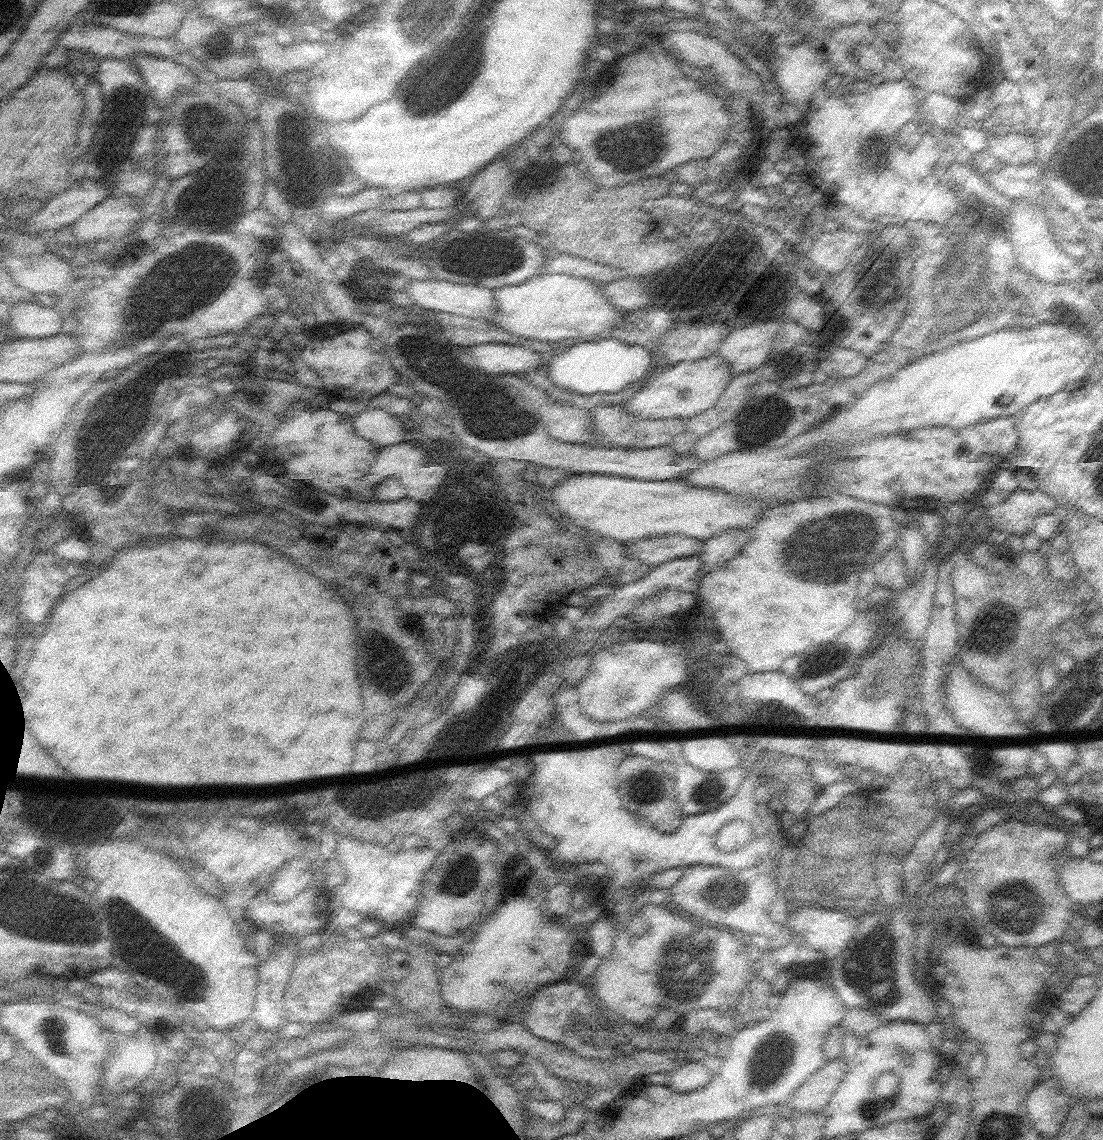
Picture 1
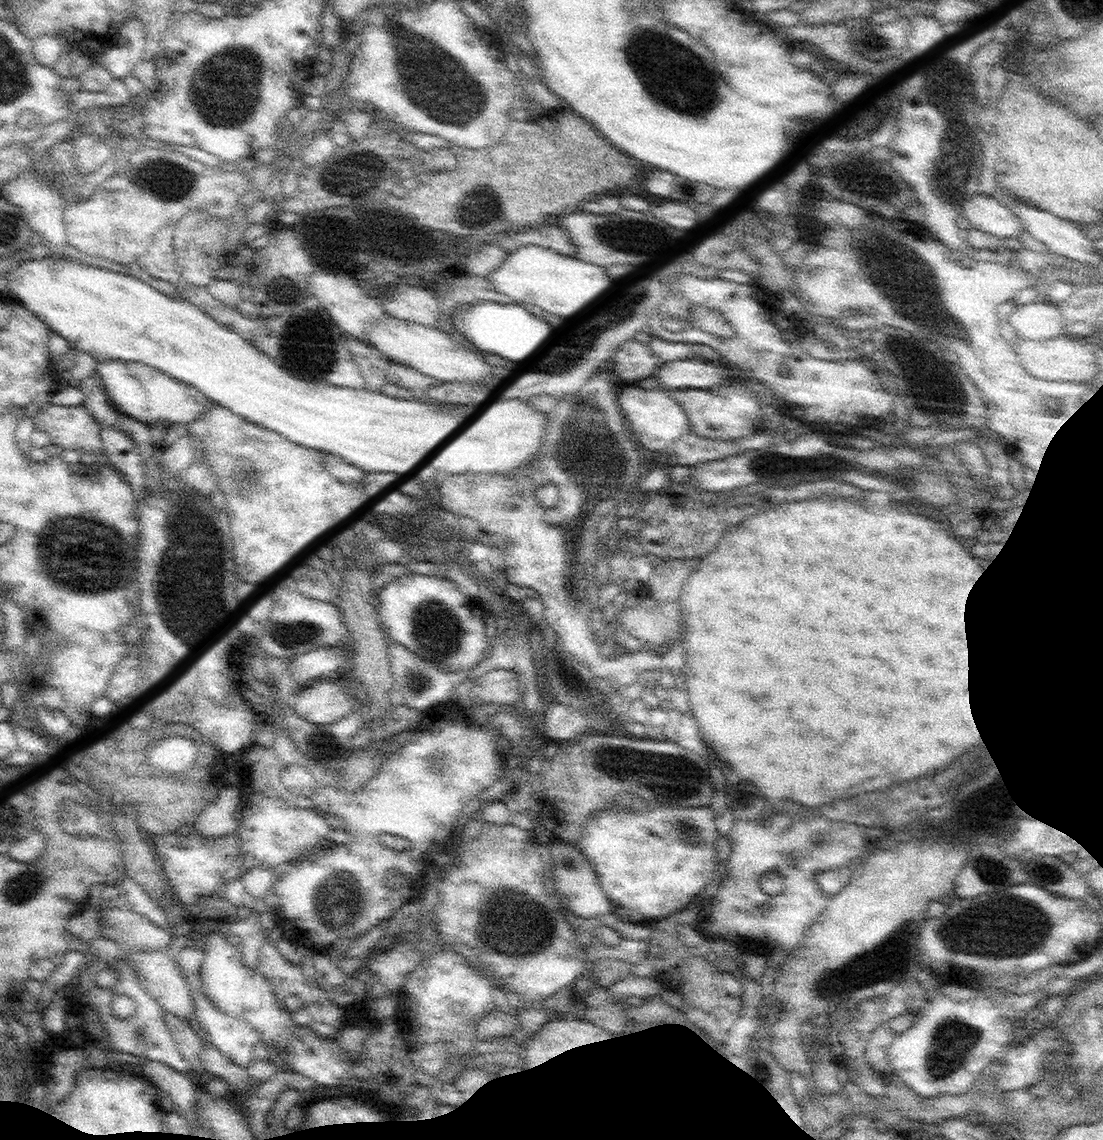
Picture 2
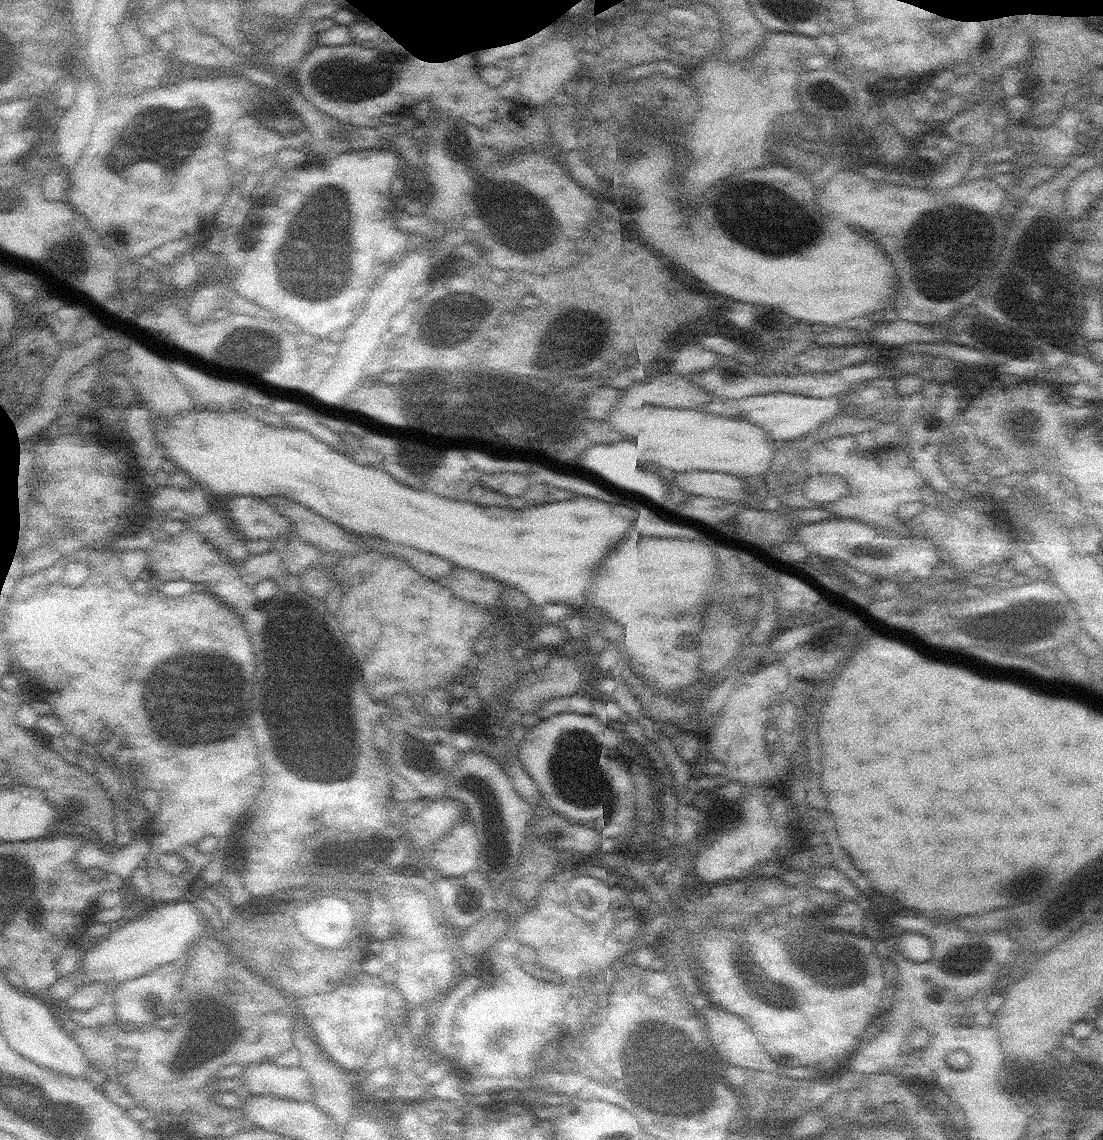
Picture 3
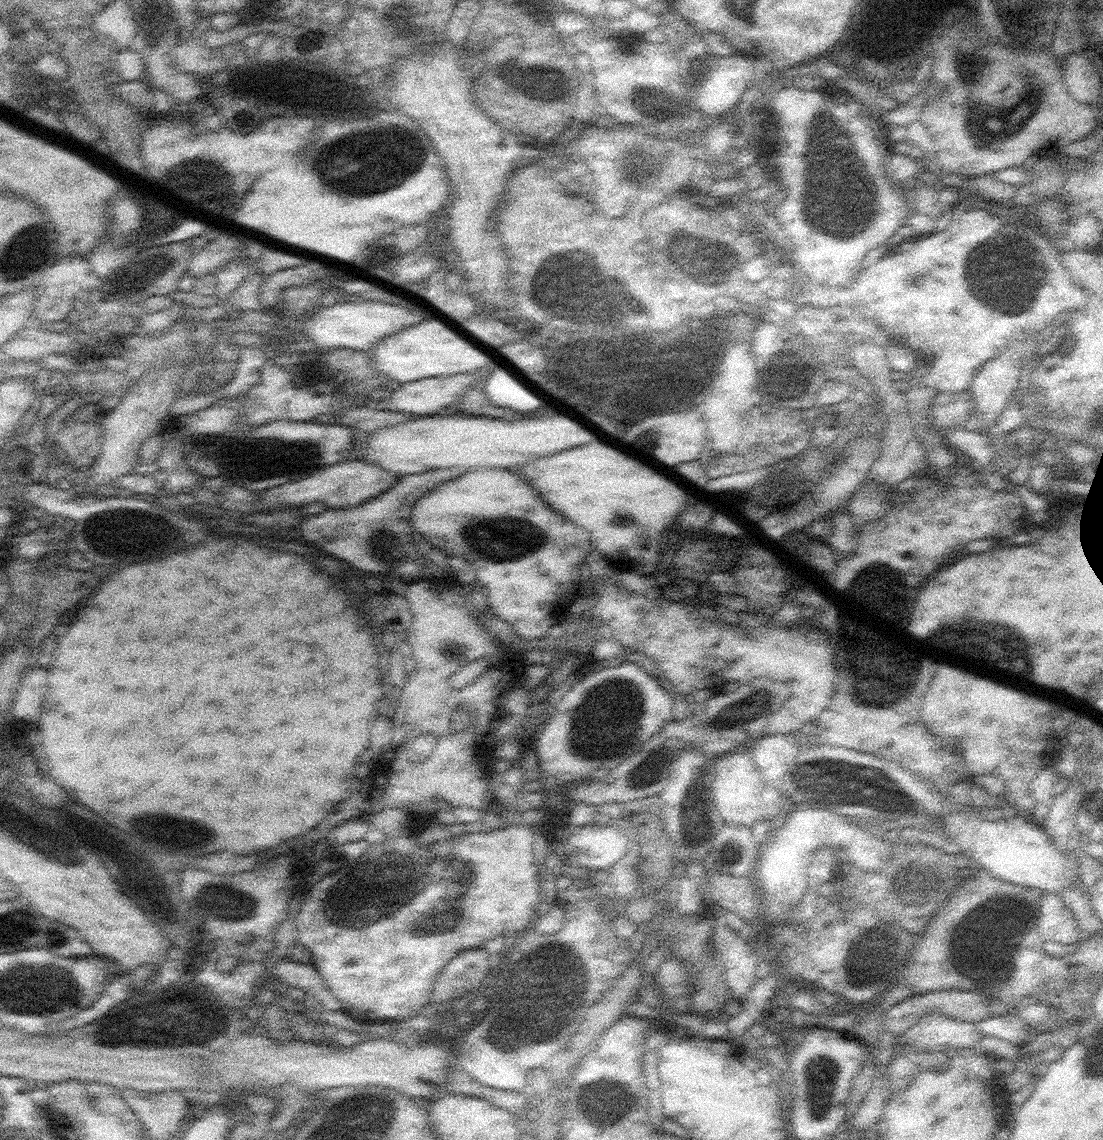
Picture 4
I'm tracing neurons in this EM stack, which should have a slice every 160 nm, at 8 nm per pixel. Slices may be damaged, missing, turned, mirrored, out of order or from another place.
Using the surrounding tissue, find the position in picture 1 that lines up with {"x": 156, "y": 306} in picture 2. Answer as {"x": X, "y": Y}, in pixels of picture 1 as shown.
{"x": 916, "y": 381}

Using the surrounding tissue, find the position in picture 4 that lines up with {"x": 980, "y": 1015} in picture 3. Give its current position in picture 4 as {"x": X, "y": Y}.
{"x": 214, "y": 961}

